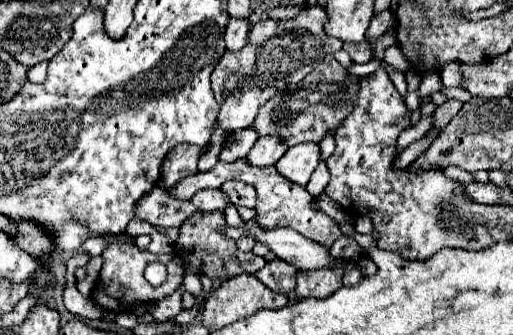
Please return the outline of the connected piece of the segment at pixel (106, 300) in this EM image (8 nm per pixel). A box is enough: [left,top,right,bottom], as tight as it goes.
[93,234,183,312]

